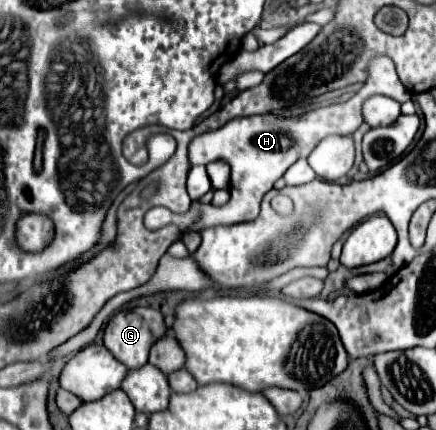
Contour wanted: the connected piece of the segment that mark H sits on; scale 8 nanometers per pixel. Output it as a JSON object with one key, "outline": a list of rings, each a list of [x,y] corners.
{"outline":[[[375,57],[369,63],[369,77],[359,93],[355,93],[347,103],[337,103],[329,107],[313,109],[301,117],[275,117],[275,115],[253,115],[241,117],[225,123],[221,129],[201,133],[189,143],[189,161],[191,167],[207,165],[209,161],[225,159],[231,165],[231,183],[229,193],[231,199],[221,207],[203,209],[201,203],[193,203],[187,213],[177,215],[165,207],[153,207],[145,215],[147,229],[159,229],[169,223],[177,225],[183,233],[185,231],[203,231],[217,225],[235,225],[253,221],[259,215],[259,205],[263,195],[273,189],[273,183],[283,177],[283,173],[301,157],[307,157],[313,147],[325,139],[327,135],[351,135],[363,123],[361,117],[361,101],[371,95],[385,95],[399,101],[400,104],[411,99],[407,87],[399,81],[395,73],[395,65],[387,57]]]}

